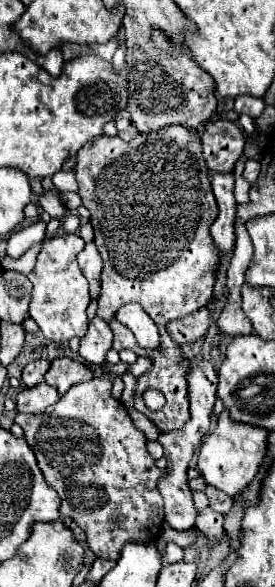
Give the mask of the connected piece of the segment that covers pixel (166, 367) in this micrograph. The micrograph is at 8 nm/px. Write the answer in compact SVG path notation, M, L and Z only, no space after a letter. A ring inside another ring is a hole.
M164 126L162 130L152 130L150 134L138 134L138 136L134 136L130 142L124 142L120 136L116 136L116 138L100 136L100 138L96 138L94 142L90 142L88 146L84 146L84 148L78 152L76 158L78 158L78 162L76 162L78 194L80 194L82 202L84 202L84 206L90 210L90 224L92 224L92 228L94 228L94 244L98 246L98 252L100 252L100 256L102 256L102 260L104 260L102 290L100 290L100 298L98 298L98 316L102 316L102 318L106 318L106 320L110 322L110 328L112 328L112 332L114 332L114 342L112 342L112 348L114 348L114 350L124 350L124 348L128 348L128 350L140 350L140 346L138 346L136 338L134 338L132 330L128 330L124 324L120 324L120 322L114 318L114 314L116 314L116 310L118 310L120 306L124 306L124 304L128 304L128 302L138 302L138 304L148 312L148 316L154 320L154 324L158 326L160 338L162 338L162 346L160 346L160 350L156 350L156 352L136 352L138 356L148 356L148 358L152 358L152 368L150 368L148 376L138 376L138 378L136 378L138 386L136 386L136 392L134 392L134 408L136 408L138 412L142 412L146 418L150 418L150 420L156 424L156 428L160 428L160 432L178 430L178 428L182 428L182 426L190 420L190 412L188 412L188 390L186 390L186 370L190 370L190 364L188 364L188 360L182 356L182 348L168 336L166 324L168 324L170 320L174 320L174 318L184 318L184 316L192 314L194 310L198 310L200 306L206 306L206 304L212 300L212 296L214 296L214 282L216 282L216 270L218 270L218 254L216 254L218 250L214 250L214 240L210 240L210 224L212 224L214 218L218 216L218 206L216 206L216 200L214 200L214 194L212 194L212 186L210 186L210 178L208 178L206 160L204 160L204 154L202 154L202 144L200 144L198 130L186 130L186 126ZM146 388L156 388L156 390L160 390L160 392L164 394L166 404L164 404L160 410L152 412L152 410L148 410L148 408L144 406L144 402L142 402L142 392L144 392Z

